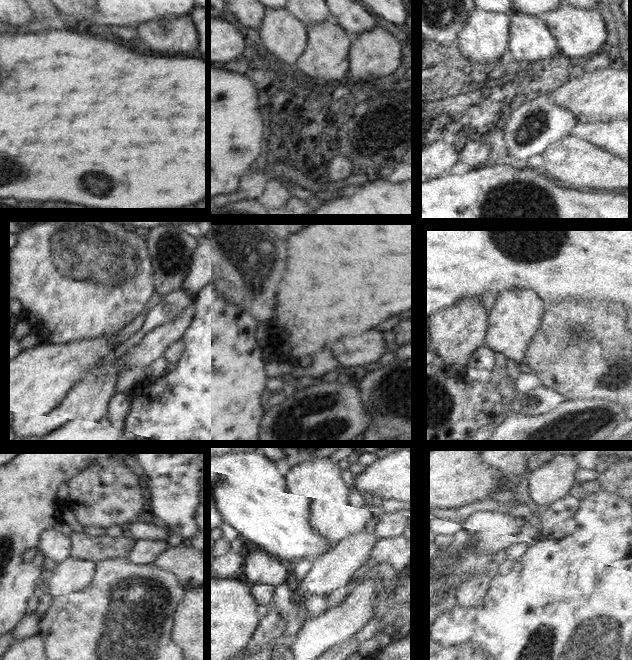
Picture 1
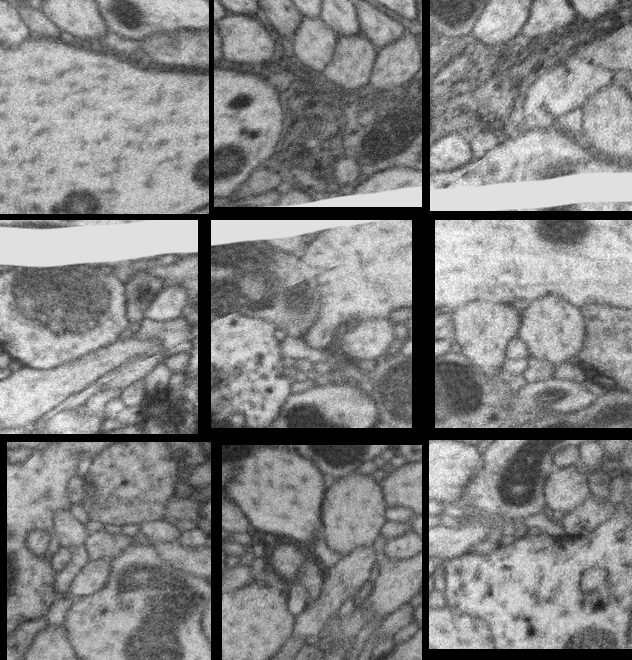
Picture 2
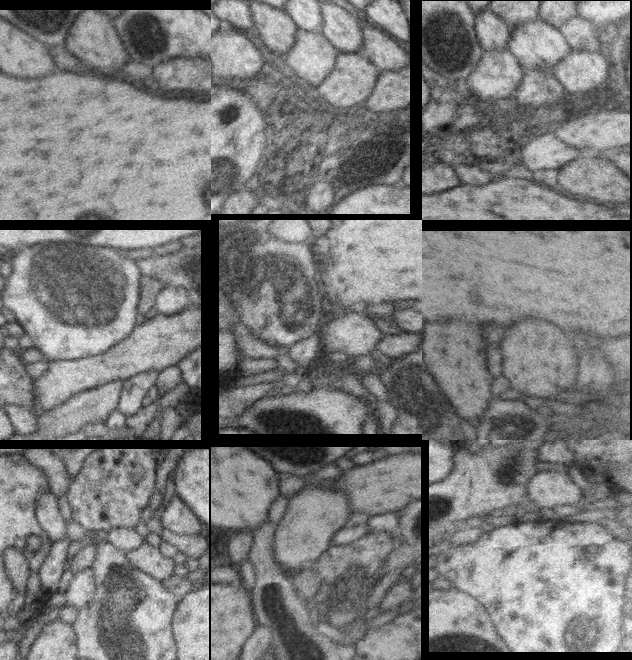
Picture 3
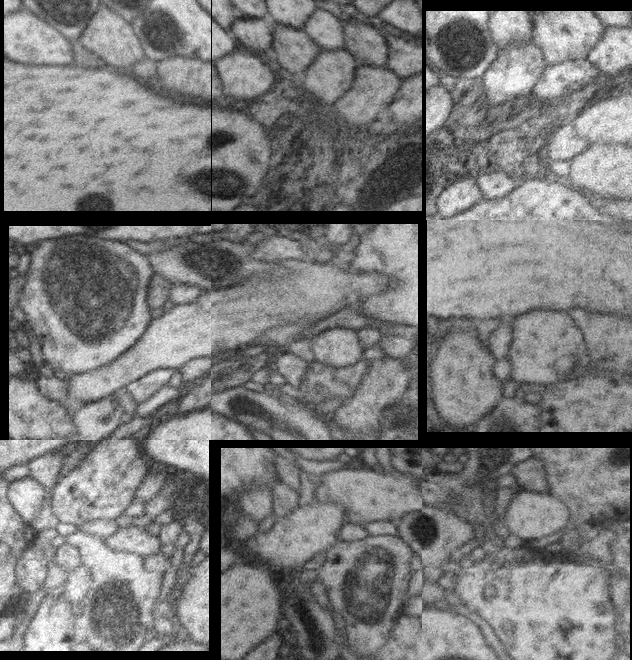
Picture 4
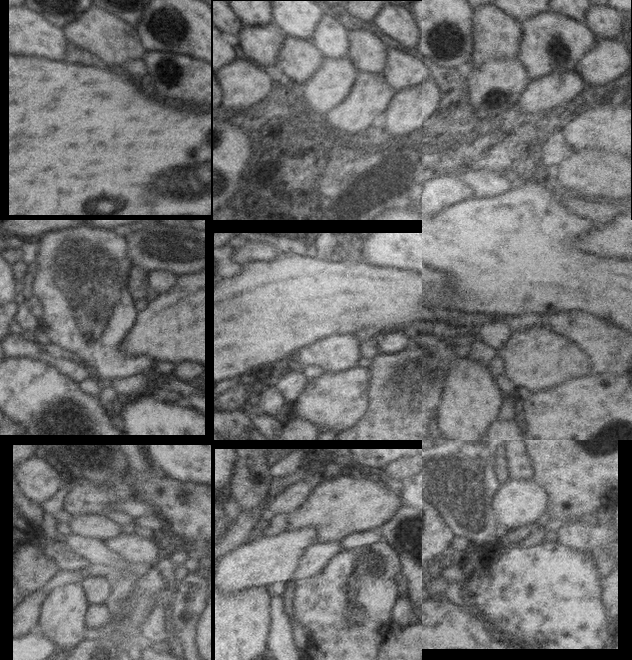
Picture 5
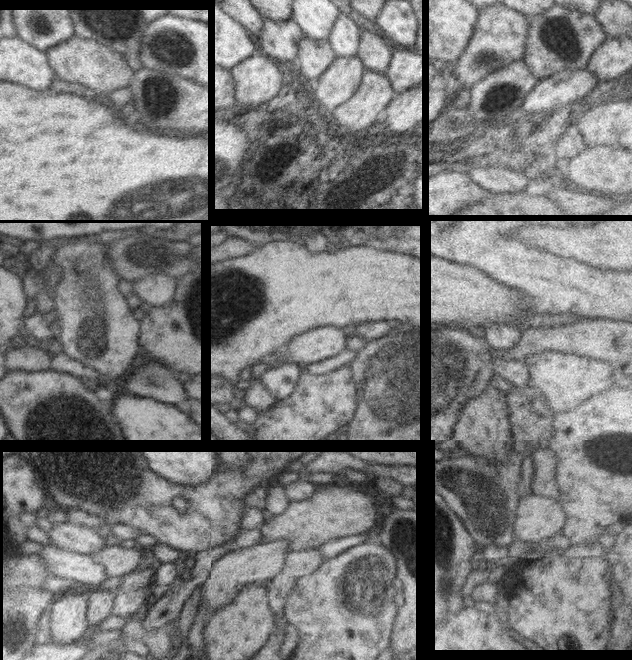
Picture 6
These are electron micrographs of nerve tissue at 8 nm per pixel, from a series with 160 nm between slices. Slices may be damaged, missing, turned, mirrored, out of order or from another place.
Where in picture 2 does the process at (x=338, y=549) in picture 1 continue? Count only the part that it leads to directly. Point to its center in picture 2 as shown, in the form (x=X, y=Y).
(x=346, y=579)

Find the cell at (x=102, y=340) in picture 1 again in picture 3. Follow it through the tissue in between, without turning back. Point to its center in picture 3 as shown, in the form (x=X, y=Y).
(x=163, y=342)

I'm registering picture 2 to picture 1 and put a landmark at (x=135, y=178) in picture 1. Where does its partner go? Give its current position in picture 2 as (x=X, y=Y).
(x=130, y=195)

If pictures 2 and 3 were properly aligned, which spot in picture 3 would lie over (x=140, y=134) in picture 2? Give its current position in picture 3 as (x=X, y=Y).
(x=154, y=156)

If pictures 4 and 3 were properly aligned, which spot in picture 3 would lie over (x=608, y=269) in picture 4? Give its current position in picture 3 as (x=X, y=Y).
(x=610, y=295)

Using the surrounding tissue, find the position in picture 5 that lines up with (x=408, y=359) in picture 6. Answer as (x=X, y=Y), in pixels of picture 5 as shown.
(x=412, y=368)

